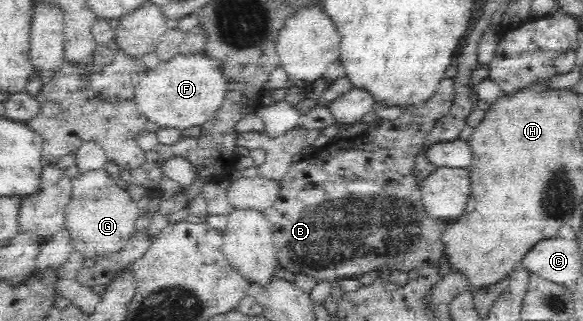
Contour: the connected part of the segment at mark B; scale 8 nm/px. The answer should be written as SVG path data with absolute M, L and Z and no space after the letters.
M444 79L424 107L406 109L395 120L378 120L368 132L351 138L333 139L311 155L291 163L277 181L279 190L270 207L261 211L270 224L275 256L279 266L296 275L308 275L316 284L358 280L370 271L416 270L424 267L439 268L443 255L440 236L448 224L432 219L421 202L421 184L413 177L417 154L424 139L437 119L443 118L452 107L454 81Z

